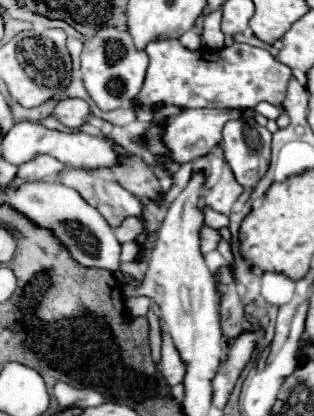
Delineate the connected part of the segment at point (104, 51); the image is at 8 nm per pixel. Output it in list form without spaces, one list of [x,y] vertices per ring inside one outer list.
[[[104,27],[94,37],[90,37],[84,43],[84,51],[80,59],[82,59],[80,71],[82,71],[84,87],[90,93],[92,101],[102,111],[112,111],[130,105],[130,101],[138,95],[144,83],[148,69],[148,55],[134,47],[132,37],[126,31],[114,27]]]

